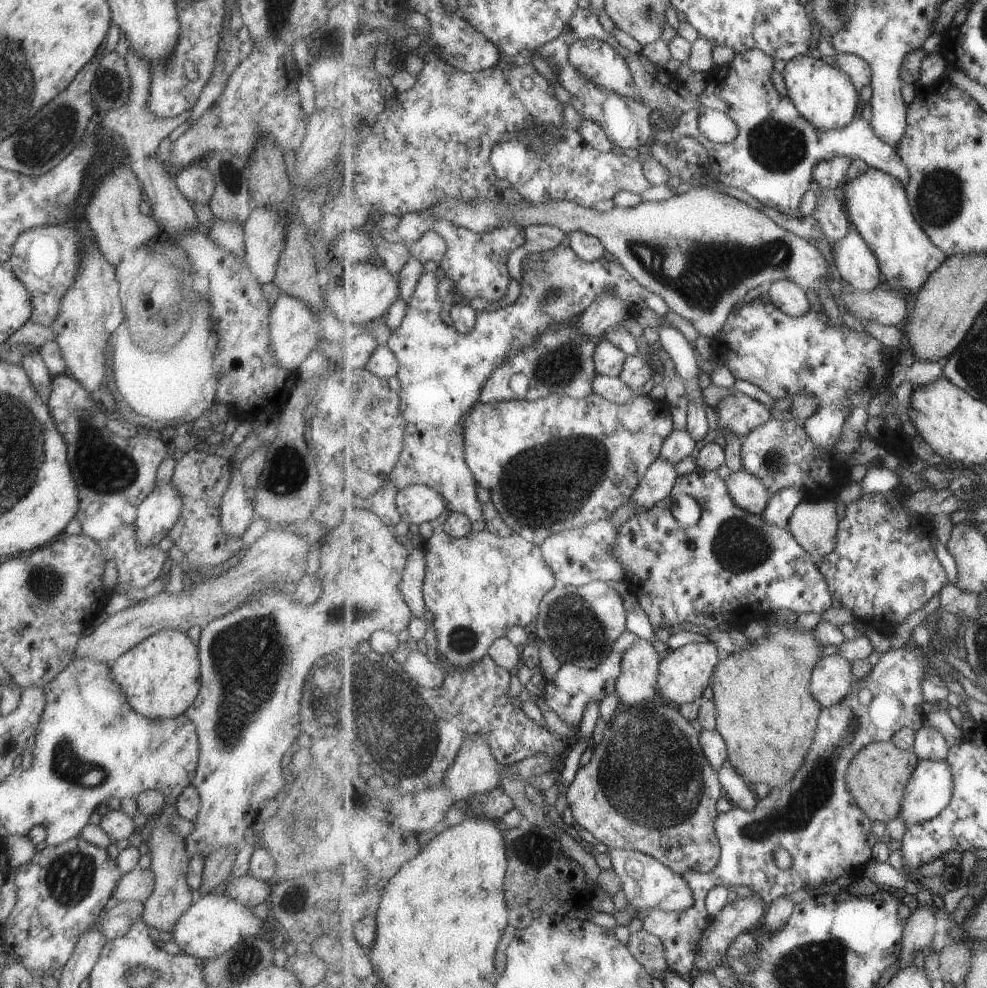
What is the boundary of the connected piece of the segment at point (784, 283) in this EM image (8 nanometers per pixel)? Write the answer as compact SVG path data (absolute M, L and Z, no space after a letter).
M777 280L766 288L766 294L769 300L783 310L789 316L797 316L807 314L811 309L809 298L805 294L805 289L800 284L795 284L791 280Z

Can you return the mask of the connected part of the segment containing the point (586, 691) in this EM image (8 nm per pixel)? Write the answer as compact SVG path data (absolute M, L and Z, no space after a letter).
M626 631L618 641L615 642L613 652L611 652L611 654L603 660L603 664L599 664L595 670L583 669L570 663L563 664L557 676L555 676L551 682L547 681L544 694L547 703L565 722L569 722L571 726L579 726L589 702L598 700L599 703L601 703L609 694L616 693L616 683L622 674L623 656L625 652L635 644L637 638L635 634Z

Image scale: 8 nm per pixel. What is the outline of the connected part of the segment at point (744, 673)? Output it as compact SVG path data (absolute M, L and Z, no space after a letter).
M770 619L764 620L763 624L767 628L765 634L758 640L751 640L749 650L731 653L728 658L721 660L712 677L713 700L717 706L717 731L729 746L728 760L751 788L759 782L766 782L771 788L791 782L810 753L823 710L810 687L813 669L817 661L823 658L823 647L817 642L812 630L799 634L792 623L786 620L779 623L781 625Z

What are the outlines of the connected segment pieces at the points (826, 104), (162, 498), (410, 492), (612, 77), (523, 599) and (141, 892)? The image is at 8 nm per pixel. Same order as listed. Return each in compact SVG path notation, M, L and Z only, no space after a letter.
M799 55L787 62L782 72L788 88L788 96L799 112L820 129L841 130L849 126L859 110L859 89L850 74L839 66L830 66L824 58L815 59L810 55Z
M170 484L153 487L136 510L136 541L144 547L155 546L166 536L180 513L180 496Z
M411 484L397 496L397 513L408 524L433 523L443 512L448 512L445 496L425 484Z
M587 38L575 42L575 45L569 52L569 60L573 62L575 68L579 68L587 80L591 80L593 84L617 92L621 96L634 97L637 93L637 84L634 80L633 70L628 67L628 62L620 51L615 49L609 42L597 38Z
M444 525L435 526L425 548L427 573L424 581L424 598L434 615L432 628L437 650L458 668L471 668L488 656L491 644L505 637L509 626L527 626L538 619L543 598L557 586L557 578L542 554L542 546L529 542L520 533L503 537L487 528L471 532L461 539L449 536Z
M135 867L128 873L120 876L112 890L112 896L119 901L141 901L142 903L149 898L154 889L154 876L149 869Z

